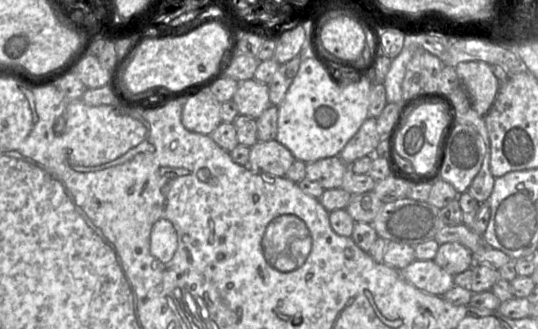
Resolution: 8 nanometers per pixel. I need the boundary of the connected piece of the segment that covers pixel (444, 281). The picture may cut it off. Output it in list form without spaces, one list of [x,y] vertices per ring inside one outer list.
[[[415,259],[400,272],[406,281],[432,295],[442,296],[454,286],[454,276],[448,274],[434,260]]]

